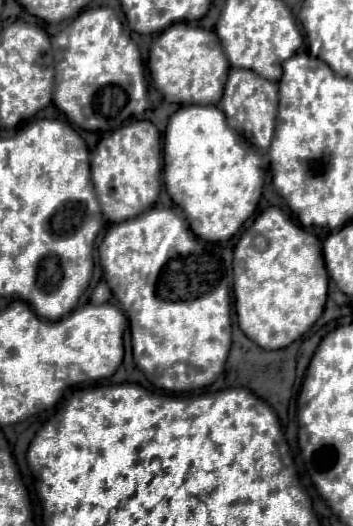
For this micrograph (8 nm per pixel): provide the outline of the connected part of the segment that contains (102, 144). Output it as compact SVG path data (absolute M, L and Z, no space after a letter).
M148 120L129 121L101 139L91 157L91 179L107 221L119 223L155 205L161 191L161 135Z

